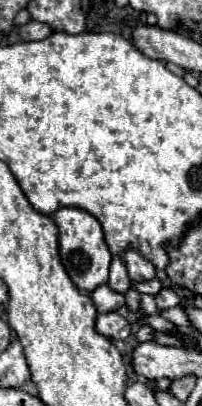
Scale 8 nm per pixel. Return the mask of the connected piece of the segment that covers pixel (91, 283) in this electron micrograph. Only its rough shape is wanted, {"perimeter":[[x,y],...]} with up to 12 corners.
{"perimeter":[[60,208],[62,264],[78,290],[106,284],[112,252],[86,210]]}

